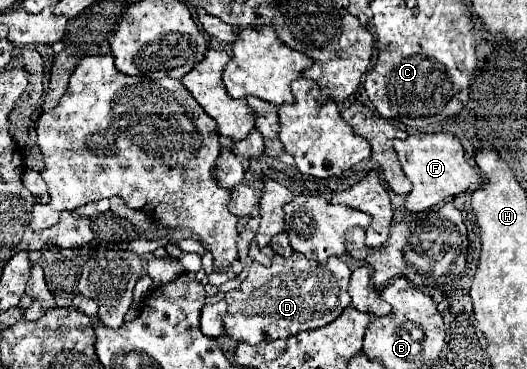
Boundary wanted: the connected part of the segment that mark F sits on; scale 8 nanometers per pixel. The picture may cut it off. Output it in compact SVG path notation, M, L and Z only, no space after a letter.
M413 134L407 140L395 140L393 146L405 176L413 184L413 190L407 194L405 202L405 208L409 212L429 210L447 198L459 196L469 188L482 184L479 170L473 170L465 158L461 142L451 134Z

